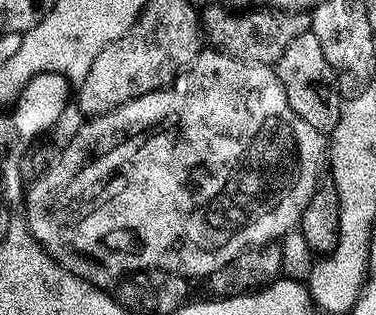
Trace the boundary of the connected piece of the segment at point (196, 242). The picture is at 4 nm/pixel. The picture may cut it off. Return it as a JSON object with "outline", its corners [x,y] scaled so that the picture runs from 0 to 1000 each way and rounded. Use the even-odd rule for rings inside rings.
{"outline":[[[577,159],[529,165],[503,216],[476,229],[463,263],[423,292],[383,298],[271,368],[231,378],[226,390],[189,438],[186,460],[157,479],[149,517],[125,546],[109,549],[82,597],[77,587],[66,600],[69,714],[106,768],[112,790],[157,844],[274,921],[311,905],[348,863],[386,863],[404,851],[423,851],[431,863],[471,863],[497,883],[556,883],[574,857],[585,857],[585,844],[606,844],[606,832],[617,832],[628,806],[694,775],[747,765],[758,737],[771,737],[779,724],[785,733],[801,714],[809,667],[851,581],[846,556],[856,540],[862,546],[862,524],[872,508],[870,435],[843,406],[819,400],[819,387],[809,387],[809,375],[798,375],[798,362],[777,349],[739,257],[737,225],[721,206],[660,197]],[[335,406],[367,406],[378,432],[346,432],[335,444]]]}

